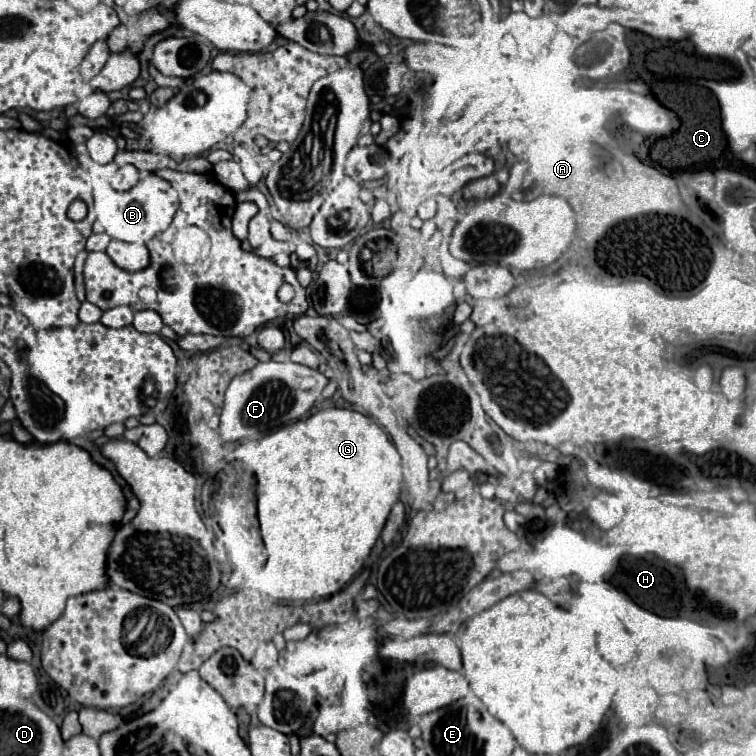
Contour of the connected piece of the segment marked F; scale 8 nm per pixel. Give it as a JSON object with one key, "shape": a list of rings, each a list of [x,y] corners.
{"shape":[[[258,363],[254,369],[236,375],[228,385],[220,413],[220,437],[228,443],[240,439],[260,439],[308,413],[326,385],[328,379],[320,371],[300,363]]]}

